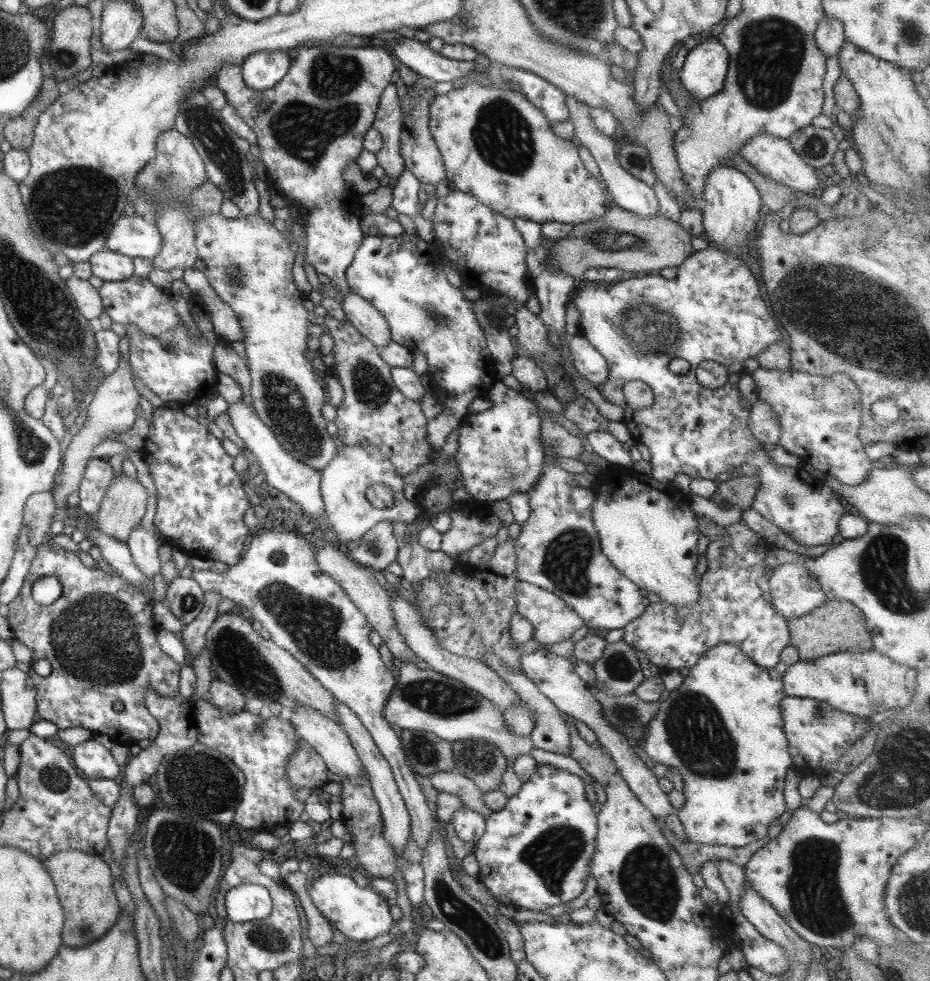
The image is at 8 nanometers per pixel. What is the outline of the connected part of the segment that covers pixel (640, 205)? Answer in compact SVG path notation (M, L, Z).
M564 94L564 97L569 110L568 118L575 131L574 137L577 138L581 145L589 151L589 154L596 162L602 183L605 185L612 198L612 204L615 204L619 208L625 209L627 212L632 212L640 217L657 215L657 199L653 194L652 188L649 188L649 186L643 182L637 181L637 179L619 166L615 153L615 143L610 140L609 137L601 136L601 134L593 128L593 124L591 124L591 118L589 118L590 107L577 102L576 98L569 95Z

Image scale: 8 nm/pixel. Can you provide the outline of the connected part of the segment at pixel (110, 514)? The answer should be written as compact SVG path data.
M123 472L119 474L115 473L112 476L112 481L105 489L105 494L103 494L103 498L93 518L100 532L125 543L129 531L131 531L133 527L139 526L139 520L143 514L145 514L148 497L145 491L141 483L138 483L135 479L129 479Z

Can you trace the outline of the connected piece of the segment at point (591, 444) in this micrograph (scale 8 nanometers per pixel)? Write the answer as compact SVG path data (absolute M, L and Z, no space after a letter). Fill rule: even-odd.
M590 431L586 435L589 449L597 456L613 466L630 467L632 460L629 453L621 447L621 443L607 431Z

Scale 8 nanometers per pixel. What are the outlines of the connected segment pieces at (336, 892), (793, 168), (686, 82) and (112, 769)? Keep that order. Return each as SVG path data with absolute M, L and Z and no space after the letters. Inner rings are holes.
M324 874L311 884L308 894L312 903L333 928L337 928L351 942L361 943L389 932L394 923L389 915L387 901L377 895L372 887L359 887L345 874Z
M759 134L759 136L747 140L738 152L749 166L775 183L783 184L789 189L804 192L808 195L816 195L822 188L822 183L816 175L815 169L807 166L807 163L803 162L800 156L791 150L788 140Z
M713 37L702 40L688 50L676 74L681 88L695 101L717 94L722 89L729 55Z
M93 739L85 740L76 744L73 748L73 764L81 776L87 779L118 779L121 774L122 766L115 762L111 753L99 742Z

